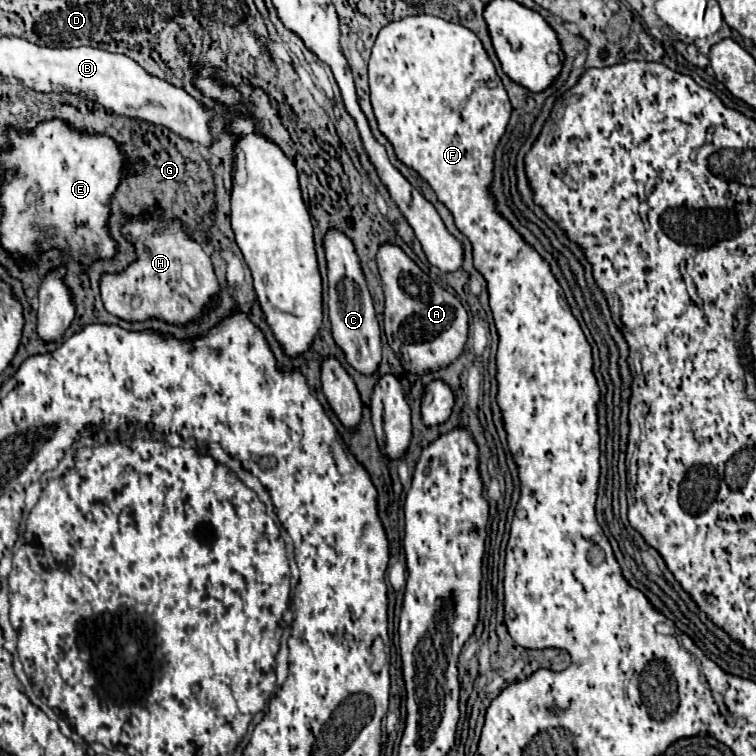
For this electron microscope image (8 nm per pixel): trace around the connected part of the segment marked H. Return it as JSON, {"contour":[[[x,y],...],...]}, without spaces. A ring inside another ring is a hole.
{"contour":[[[156,210],[132,220],[122,232],[136,244],[138,260],[118,276],[102,276],[102,302],[110,314],[124,322],[162,320],[172,326],[188,326],[190,322],[200,320],[208,306],[216,304],[220,284],[212,270],[210,256],[204,252],[202,244],[188,236],[178,220],[166,222],[162,220],[160,210]]]}

